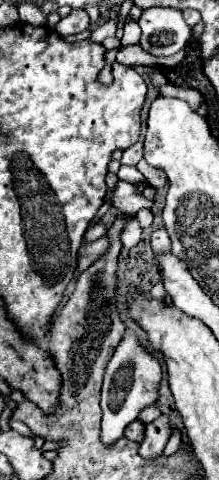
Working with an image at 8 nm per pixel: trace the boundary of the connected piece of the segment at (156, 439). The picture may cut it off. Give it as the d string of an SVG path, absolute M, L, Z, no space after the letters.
M161 414L153 422L149 422L145 428L145 440L141 442L141 448L139 448L141 456L155 458L157 454L161 454L171 436L171 428L173 428L171 420L165 414Z

